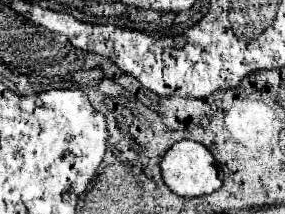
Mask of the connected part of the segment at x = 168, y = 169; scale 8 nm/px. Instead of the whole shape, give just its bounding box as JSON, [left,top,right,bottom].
[161,141,223,197]

